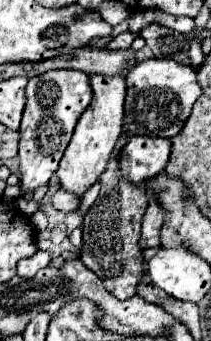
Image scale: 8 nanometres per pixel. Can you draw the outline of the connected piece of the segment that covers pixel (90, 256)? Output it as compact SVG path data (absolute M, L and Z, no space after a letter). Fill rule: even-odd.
M127 133L121 135L121 141L113 151L107 171L99 177L103 187L97 201L85 213L81 245L81 261L99 279L103 279L107 291L121 301L135 295L139 275L143 275L143 255L137 241L141 235L141 219L147 209L145 187L127 183L127 179L123 179L123 175L119 175L119 169L115 167L115 155L119 155L119 147L123 147L123 141L127 141Z

